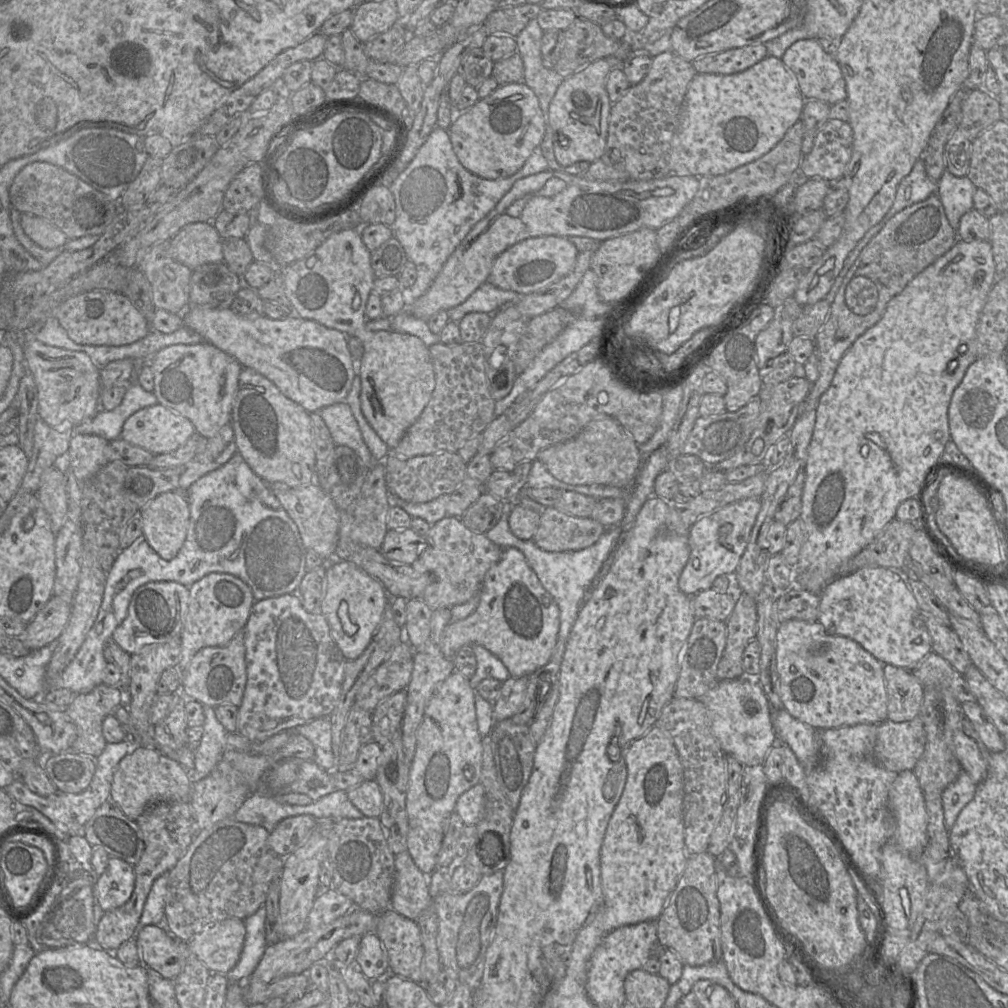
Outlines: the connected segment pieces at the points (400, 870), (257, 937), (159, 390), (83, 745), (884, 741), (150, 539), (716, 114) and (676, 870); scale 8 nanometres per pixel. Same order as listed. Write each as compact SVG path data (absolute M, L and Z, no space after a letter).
M408 850L395 855L395 880L390 907L398 914L416 920L431 904L429 878L415 865Z
M265 905L244 919L246 935L240 958L235 967L225 974L230 983L247 981L258 966L268 946L265 921Z
M203 342L195 345L173 344L159 350L150 359L154 389L158 403L188 418L197 433L211 438L226 424L231 423L234 397L238 390L243 366L231 355L216 346Z
M104 683L88 693L76 694L65 708L65 713L77 729L70 750L98 757L106 745L102 722L108 714L114 714L120 702L121 689Z
M920 716L905 722L886 719L878 724L875 759L890 771L913 771L925 743L926 732Z
M167 491L149 501L139 515L143 537L164 560L174 558L182 548L189 529L187 491Z
M768 55L752 67L729 75L697 73L691 80L666 153L668 175L717 176L753 162L768 153L801 118L806 99L781 58Z
M653 726L634 740L625 755L627 778L623 793L608 822L600 852L604 903L597 926L605 933L626 925L657 921L684 872L688 853L682 821L682 766L670 736Z

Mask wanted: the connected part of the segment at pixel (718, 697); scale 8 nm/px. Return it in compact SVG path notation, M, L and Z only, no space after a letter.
M743 678L719 680L698 700L709 712L712 732L725 755L733 756L745 766L763 765L769 750L779 741L772 725L772 709L761 685Z

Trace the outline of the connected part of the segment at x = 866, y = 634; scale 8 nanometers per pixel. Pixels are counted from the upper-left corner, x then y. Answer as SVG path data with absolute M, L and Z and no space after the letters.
M866 566L828 582L820 594L818 622L830 635L853 639L881 663L909 671L932 652L923 613L907 584L904 570Z

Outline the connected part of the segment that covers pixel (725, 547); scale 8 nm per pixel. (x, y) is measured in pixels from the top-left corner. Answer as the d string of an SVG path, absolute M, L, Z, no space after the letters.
M760 498L744 499L721 507L710 514L701 516L691 526L688 535L690 555L678 580L678 586L684 594L693 597L700 591L712 588L713 582L718 576L734 574L747 547L752 528L760 510Z

